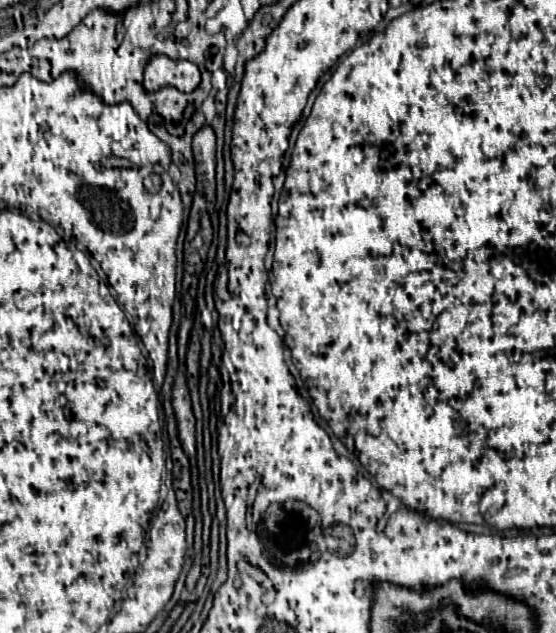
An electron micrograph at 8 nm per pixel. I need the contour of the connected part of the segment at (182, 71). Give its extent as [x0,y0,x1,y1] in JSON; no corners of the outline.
[143,56,201,93]

